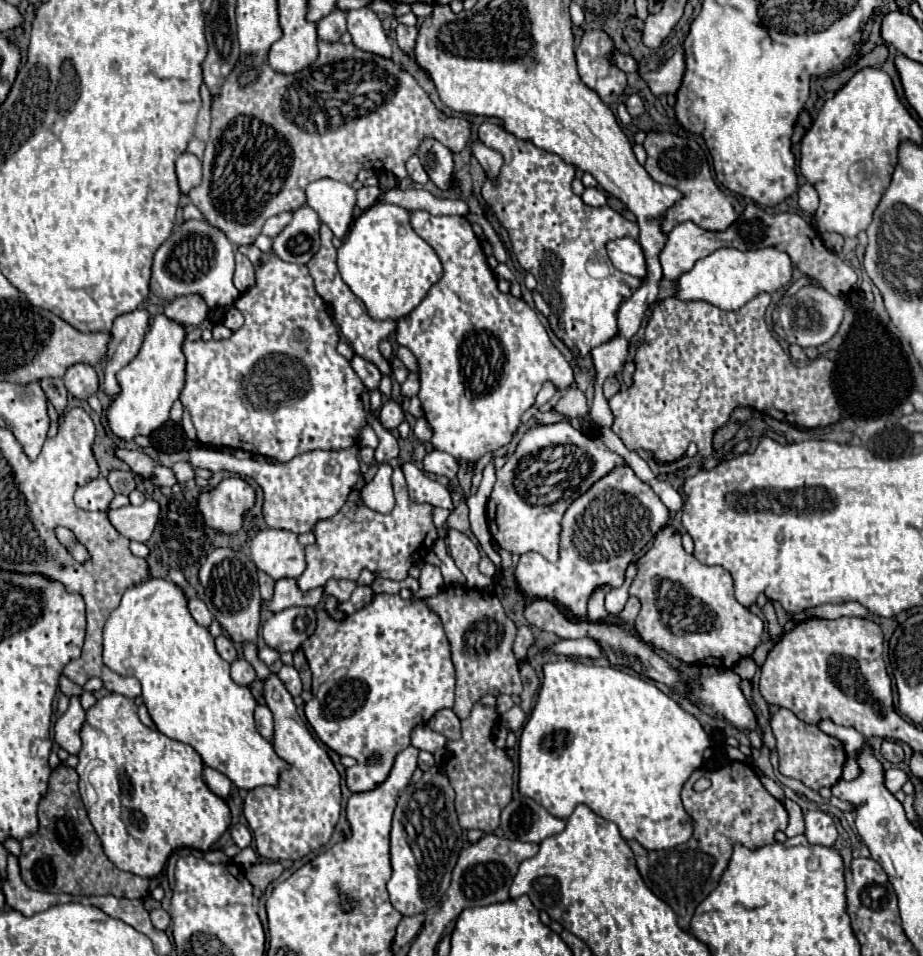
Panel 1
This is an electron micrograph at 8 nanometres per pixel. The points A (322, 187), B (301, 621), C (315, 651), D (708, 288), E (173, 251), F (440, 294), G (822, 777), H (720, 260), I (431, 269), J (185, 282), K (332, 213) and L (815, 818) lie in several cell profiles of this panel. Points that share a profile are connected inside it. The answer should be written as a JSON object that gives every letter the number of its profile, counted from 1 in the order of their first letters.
{"A":1,"B":2,"C":3,"D":4,"E":5,"F":6,"G":7,"H":4,"I":8,"J":5,"K":1,"L":9}

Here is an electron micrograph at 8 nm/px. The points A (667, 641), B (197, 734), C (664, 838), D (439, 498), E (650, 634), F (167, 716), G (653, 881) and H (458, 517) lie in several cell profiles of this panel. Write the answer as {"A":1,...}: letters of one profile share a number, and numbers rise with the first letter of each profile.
{"A":1,"B":2,"C":3,"D":4,"E":1,"F":2,"G":5,"H":6}

